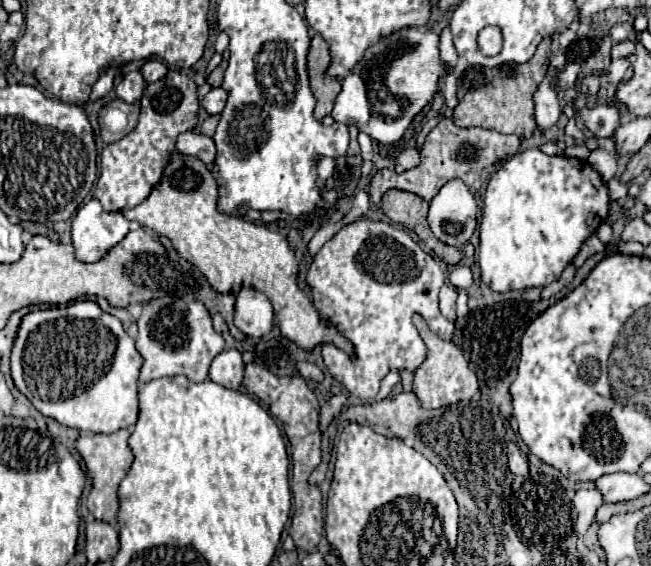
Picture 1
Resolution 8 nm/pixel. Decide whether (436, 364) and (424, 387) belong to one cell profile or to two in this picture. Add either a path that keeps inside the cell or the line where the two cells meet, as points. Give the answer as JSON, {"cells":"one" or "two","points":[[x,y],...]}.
{"cells":"one","points":[[429,376]]}

